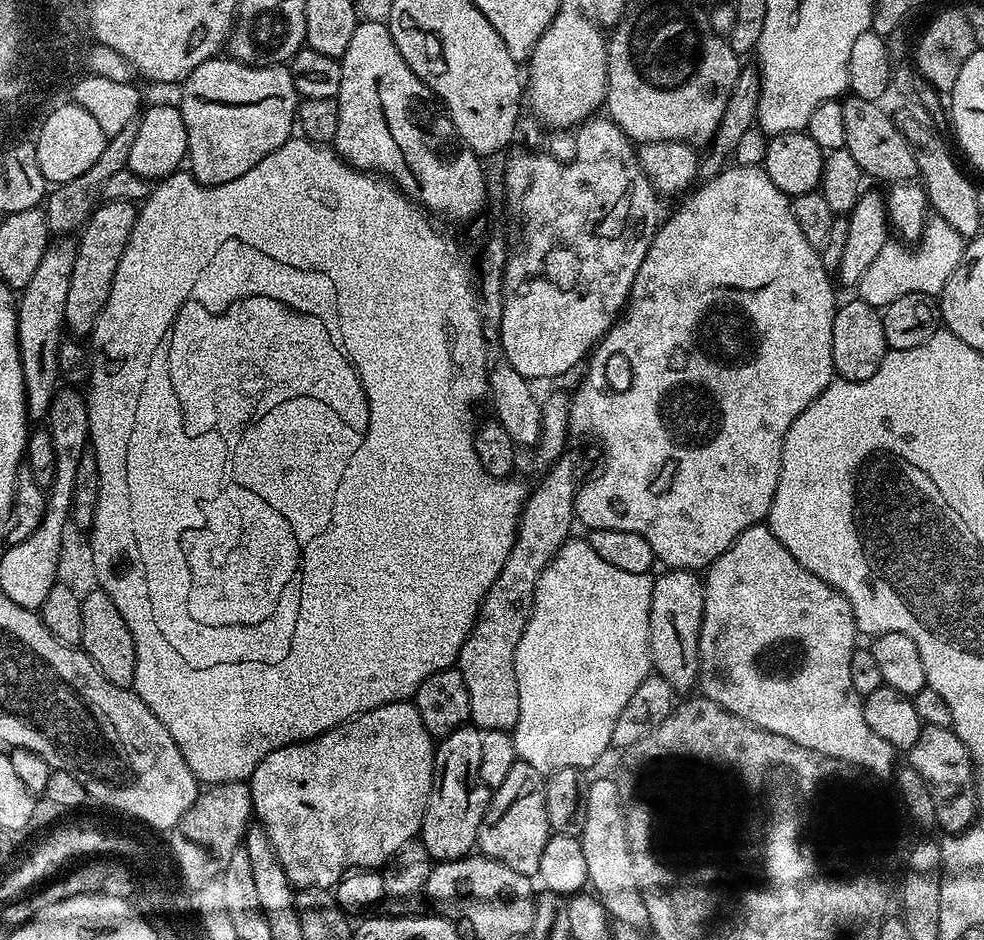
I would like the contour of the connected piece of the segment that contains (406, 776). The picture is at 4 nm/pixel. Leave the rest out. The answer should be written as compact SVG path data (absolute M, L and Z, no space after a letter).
M396 700L392 704L383 704L362 712L353 720L347 720L337 728L331 728L312 740L301 740L299 744L287 744L262 758L250 777L252 790L252 811L260 827L266 830L270 838L270 846L274 854L278 854L278 862L282 862L282 870L286 870L286 878L293 889L326 888L335 889L343 876L353 870L380 870L388 863L388 859L396 853L406 842L417 839L420 827L424 821L426 802L430 798L432 789L432 761L434 759L434 738L426 730L422 718L418 714L415 703L408 700Z

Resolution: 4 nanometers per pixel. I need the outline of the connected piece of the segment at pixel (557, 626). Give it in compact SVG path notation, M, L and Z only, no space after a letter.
M569 538L554 554L554 558L542 570L542 574L536 583L534 590L534 602L532 613L528 619L526 630L522 638L518 638L518 650L514 650L514 674L518 682L518 722L512 732L512 741L516 743L516 755L526 761L534 770L543 772L557 772L563 768L575 768L585 770L604 751L612 748L612 735L614 734L614 722L618 722L618 714L622 714L626 702L634 695L634 690L642 686L642 682L650 675L652 668L652 655L648 653L648 631L650 630L650 598L652 597L653 577L649 573L630 574L627 570L618 570L618 566L610 566L599 554L588 545L587 539Z

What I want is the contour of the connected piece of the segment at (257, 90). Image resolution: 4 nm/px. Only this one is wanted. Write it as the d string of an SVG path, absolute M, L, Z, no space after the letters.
M213 58L193 70L179 89L178 107L188 135L187 167L200 184L209 186L234 182L246 170L258 166L266 154L278 150L293 135L298 97L294 78L287 67L278 64L253 66L231 58Z

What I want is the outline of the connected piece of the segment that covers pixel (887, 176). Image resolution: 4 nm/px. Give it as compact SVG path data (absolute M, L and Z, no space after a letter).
M847 95L842 101L842 119L845 121L844 147L867 177L893 183L909 183L918 175L917 162L904 135L896 128L893 117L877 101Z

